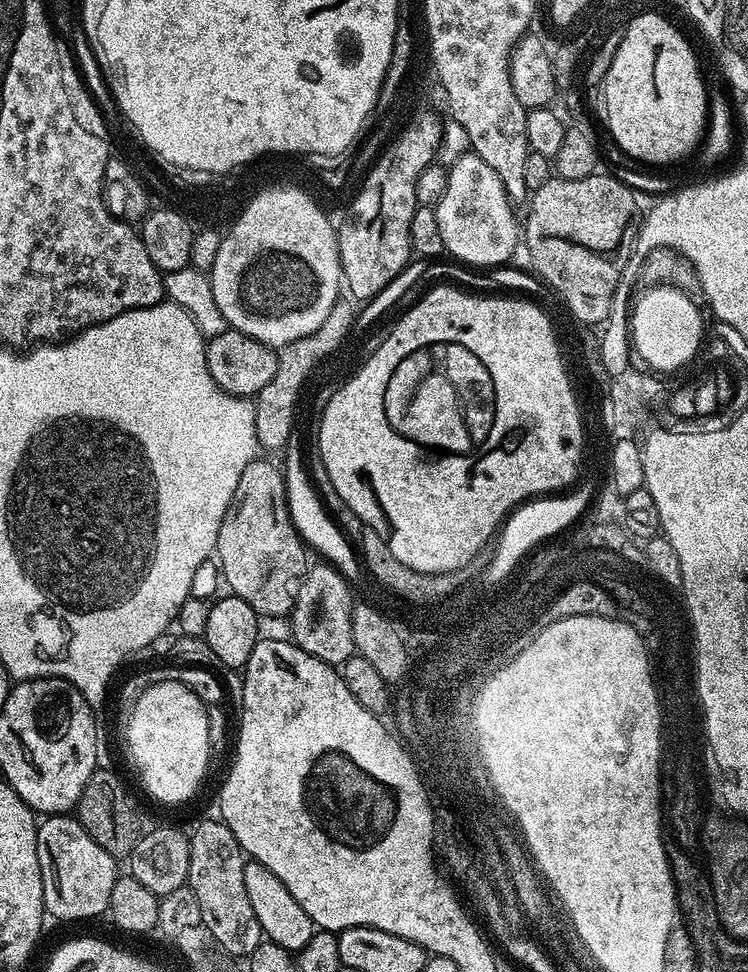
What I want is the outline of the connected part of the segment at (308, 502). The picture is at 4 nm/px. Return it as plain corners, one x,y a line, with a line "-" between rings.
295,446
289,447
283,453
283,456
284,464
282,463
282,471
284,473
286,494
288,495
288,509
290,510
292,524
296,528
301,541
311,551
313,548
320,555
317,557
321,561
327,562
333,568
338,569
345,580
349,582
355,581
355,576
362,572
362,564
358,559
357,549
352,541
345,536
343,528
332,519
332,513
324,507
324,502
320,499
316,486
310,479
310,473
306,467
306,460
302,455
301,449
299,452

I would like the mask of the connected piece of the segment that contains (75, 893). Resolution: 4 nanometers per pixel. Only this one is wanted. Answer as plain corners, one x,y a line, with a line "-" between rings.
52,814
41,819
36,830
36,853
44,883
44,910
49,917
57,916
60,920
88,920
91,916
103,917
107,913
110,890
114,890
114,882
118,879
118,860
107,853
76,818
68,814

